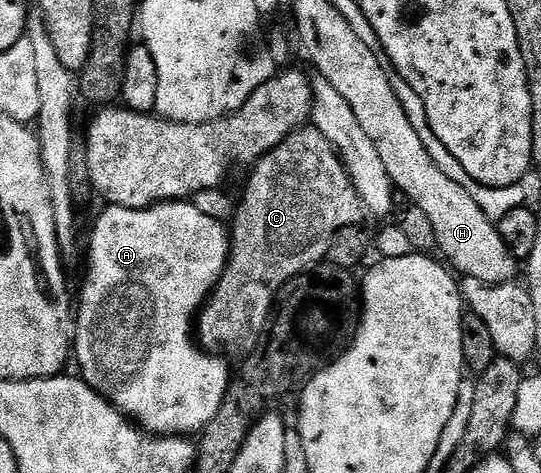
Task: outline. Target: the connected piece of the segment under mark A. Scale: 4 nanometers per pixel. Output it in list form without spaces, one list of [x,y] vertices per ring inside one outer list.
[[[189,200],[158,202],[157,205],[142,210],[128,210],[122,206],[110,205],[106,205],[104,209],[93,226],[93,239],[89,242],[89,275],[86,276],[85,287],[81,290],[81,306],[79,302],[75,310],[75,362],[77,358],[77,366],[81,369],[78,370],[80,377],[126,418],[135,420],[142,431],[150,435],[196,435],[204,430],[215,416],[215,412],[219,412],[231,381],[229,366],[224,362],[226,359],[202,348],[195,341],[195,319],[201,307],[205,305],[206,298],[212,294],[214,286],[220,280],[225,265],[229,263],[230,231],[226,223],[211,220],[211,216],[199,212],[199,208],[195,208]]]

